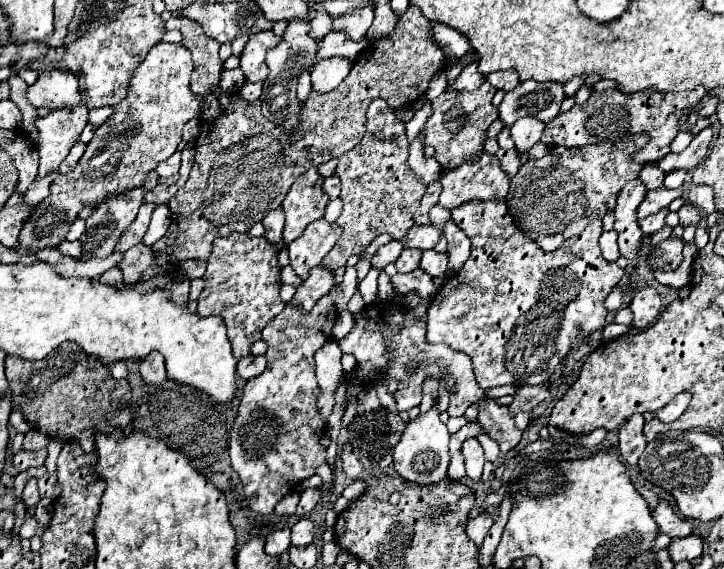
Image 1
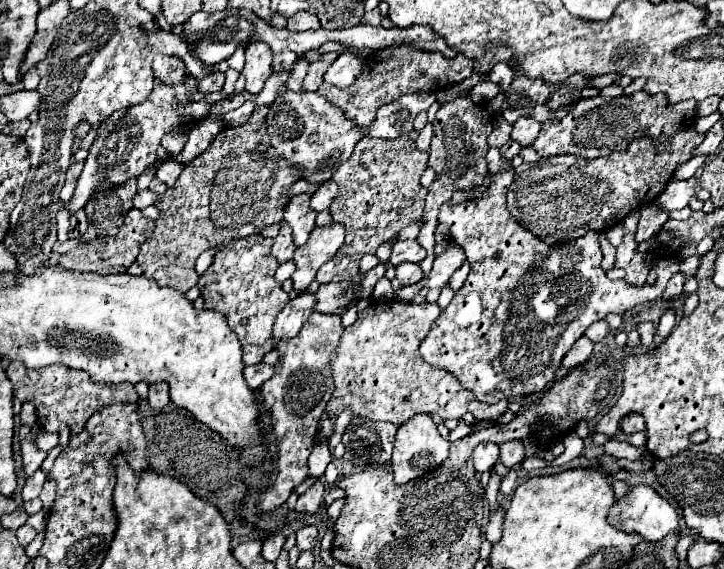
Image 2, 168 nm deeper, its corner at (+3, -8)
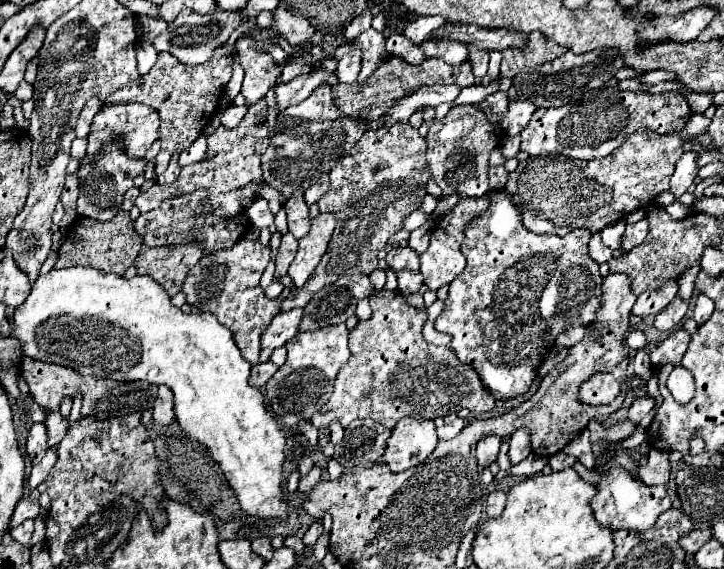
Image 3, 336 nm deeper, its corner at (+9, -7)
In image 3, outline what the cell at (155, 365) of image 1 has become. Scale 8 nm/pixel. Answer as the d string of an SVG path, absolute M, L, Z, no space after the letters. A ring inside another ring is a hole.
M160 385L158 399L154 403L154 423L156 425L170 425L174 423L174 397L168 387Z

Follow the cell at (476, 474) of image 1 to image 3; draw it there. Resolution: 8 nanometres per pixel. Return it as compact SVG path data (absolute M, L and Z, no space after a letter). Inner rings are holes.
M488 435L488 437L482 437L478 441L476 457L478 457L478 465L480 467L488 467L490 463L496 461L498 451L500 451L500 443L502 443L502 439L496 437L496 435Z

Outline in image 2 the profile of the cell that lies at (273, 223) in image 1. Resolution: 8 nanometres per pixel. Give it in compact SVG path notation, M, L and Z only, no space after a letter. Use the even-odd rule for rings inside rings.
M280 222L280 234L274 238L274 244L272 244L272 256L278 260L278 262L286 262L292 258L292 252L296 250L294 242L292 242L292 230Z

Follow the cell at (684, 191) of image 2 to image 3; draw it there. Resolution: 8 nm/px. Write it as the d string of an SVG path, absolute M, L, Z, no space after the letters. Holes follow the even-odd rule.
M688 151L682 155L682 159L676 163L676 171L670 179L670 191L674 193L674 197L678 199L682 193L686 193L686 189L694 183L694 179L698 177L700 167L696 165L694 159L694 151Z

